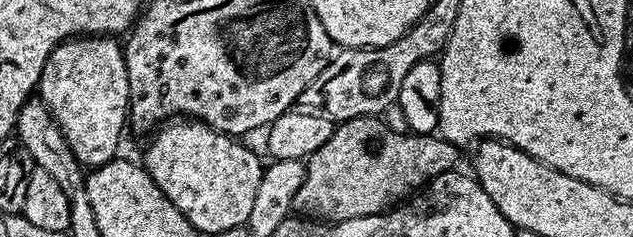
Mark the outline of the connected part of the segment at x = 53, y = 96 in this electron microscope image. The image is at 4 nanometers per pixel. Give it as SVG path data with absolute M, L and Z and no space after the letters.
M72 37L65 43L59 43L45 61L45 69L39 78L38 98L53 113L69 149L82 163L84 168L103 167L110 159L120 154L119 142L123 139L123 127L129 123L129 77L123 60L123 47L115 44L111 37Z

